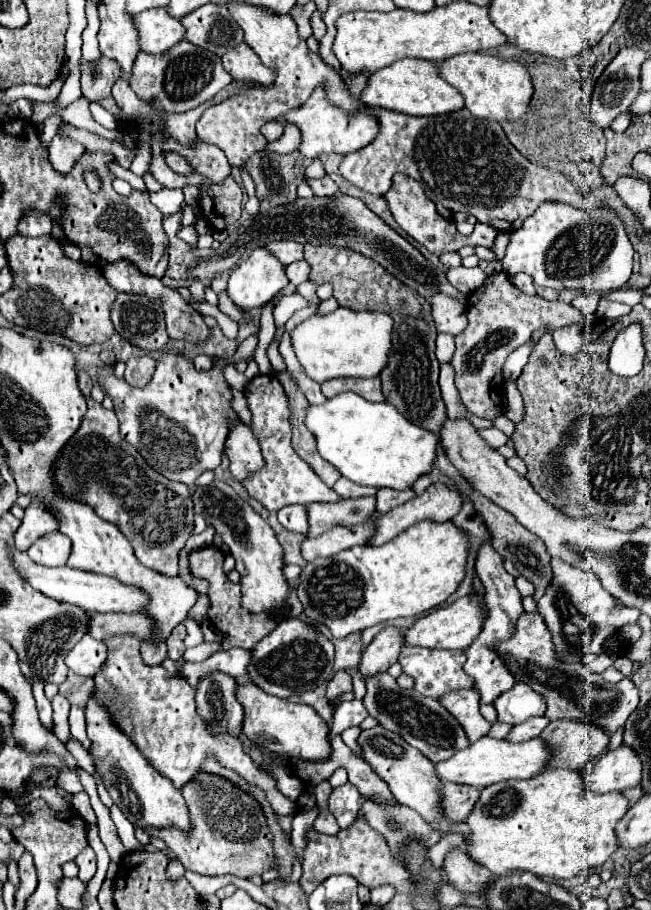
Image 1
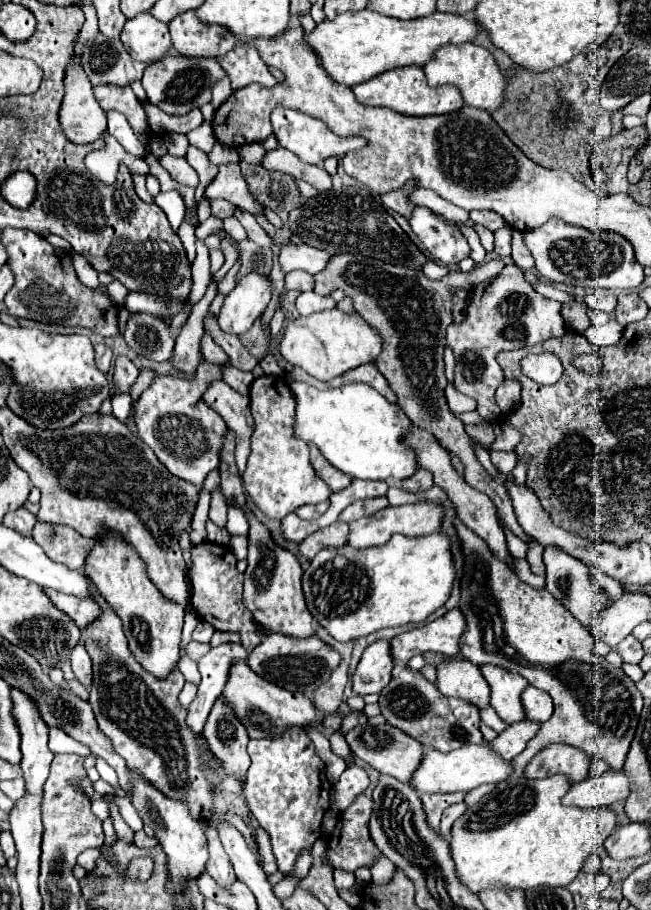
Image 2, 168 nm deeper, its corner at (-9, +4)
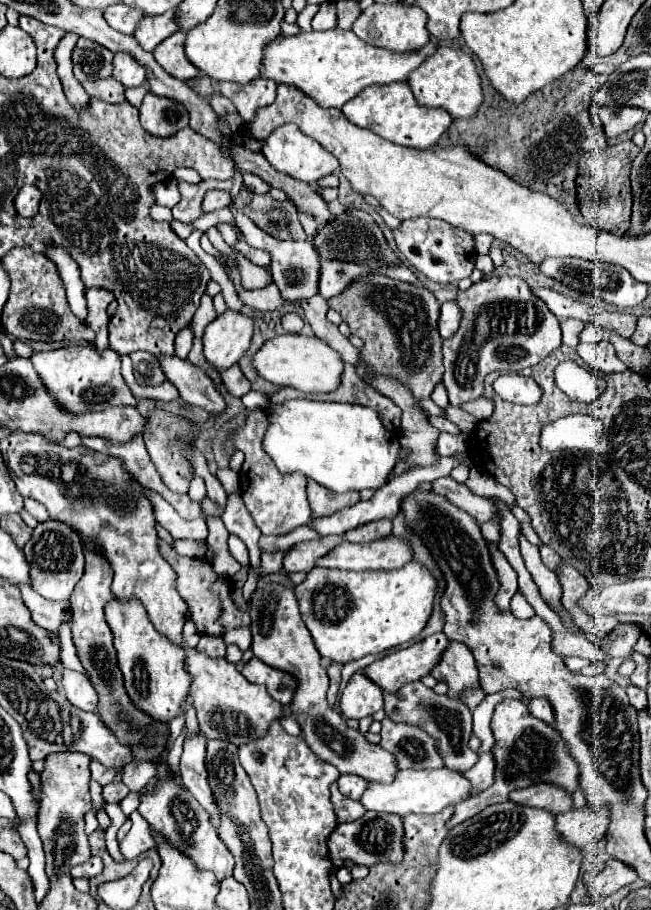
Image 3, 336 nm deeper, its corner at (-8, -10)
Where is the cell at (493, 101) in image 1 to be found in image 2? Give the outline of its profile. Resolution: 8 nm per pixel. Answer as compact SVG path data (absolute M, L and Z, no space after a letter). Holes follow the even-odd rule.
M474 43L440 47L440 51L434 55L434 59L424 65L424 73L426 73L428 83L432 87L438 87L438 85L444 85L444 83L458 85L466 105L480 107L480 109L486 109L486 111L496 111L506 101L506 85L508 85L506 77L502 75L500 67L496 65L492 53L484 47L474 45Z

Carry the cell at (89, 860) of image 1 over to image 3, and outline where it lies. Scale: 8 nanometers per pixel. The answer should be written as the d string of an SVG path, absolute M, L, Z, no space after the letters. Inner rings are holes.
M91 857L87 863L73 867L71 869L71 875L73 877L87 877L87 879L91 879L91 877L99 875L101 869L103 869L103 861L99 857Z

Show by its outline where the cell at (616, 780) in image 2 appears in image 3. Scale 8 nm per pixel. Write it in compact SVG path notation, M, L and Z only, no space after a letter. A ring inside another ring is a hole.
M585 805L583 809L567 811L565 815L557 815L555 819L555 829L559 837L575 845L577 849L601 841L605 837L607 825L609 825L607 807L599 807L597 811L593 811Z

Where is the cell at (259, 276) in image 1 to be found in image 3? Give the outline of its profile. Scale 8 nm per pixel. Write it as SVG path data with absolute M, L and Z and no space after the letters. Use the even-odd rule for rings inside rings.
M225 311L217 317L203 335L203 357L217 371L223 373L235 365L245 351L253 335L253 321L239 311Z

